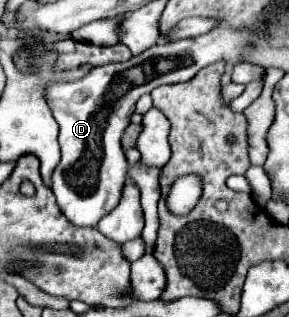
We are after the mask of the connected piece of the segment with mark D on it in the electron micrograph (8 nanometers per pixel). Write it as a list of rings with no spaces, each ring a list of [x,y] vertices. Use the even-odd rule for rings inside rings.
[[[221,24],[213,28],[211,32],[197,36],[197,38],[183,38],[177,42],[159,42],[157,46],[149,48],[147,52],[133,56],[129,62],[117,62],[93,68],[93,72],[85,74],[85,78],[77,78],[75,82],[57,82],[47,84],[45,100],[51,108],[53,118],[59,124],[59,146],[61,146],[61,162],[53,172],[53,194],[57,198],[57,204],[65,218],[73,222],[75,226],[87,226],[95,228],[99,218],[109,214],[117,202],[121,200],[121,190],[127,182],[127,158],[121,148],[121,136],[123,130],[129,124],[131,114],[135,112],[135,102],[153,88],[161,84],[175,84],[175,82],[187,82],[191,80],[201,68],[213,64],[213,62],[225,62],[225,64],[241,64],[245,62],[245,52],[249,46],[255,46],[259,42],[265,42],[265,36],[261,32],[255,32],[251,28],[233,28],[229,24]]]

